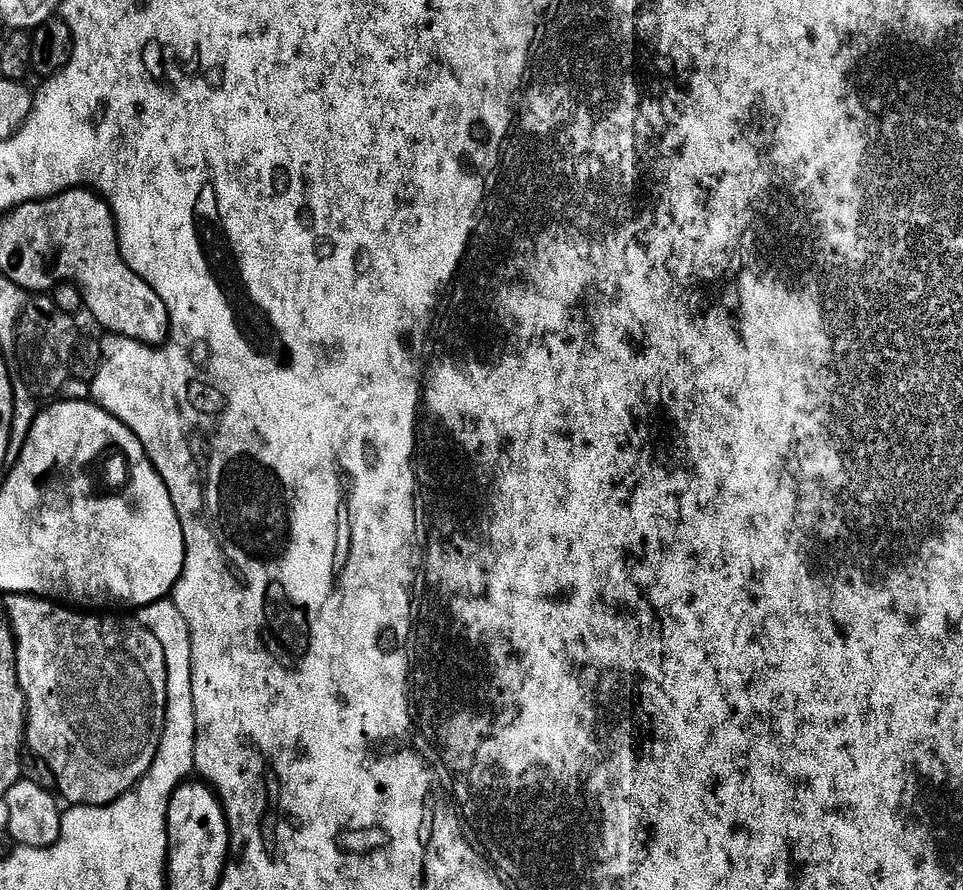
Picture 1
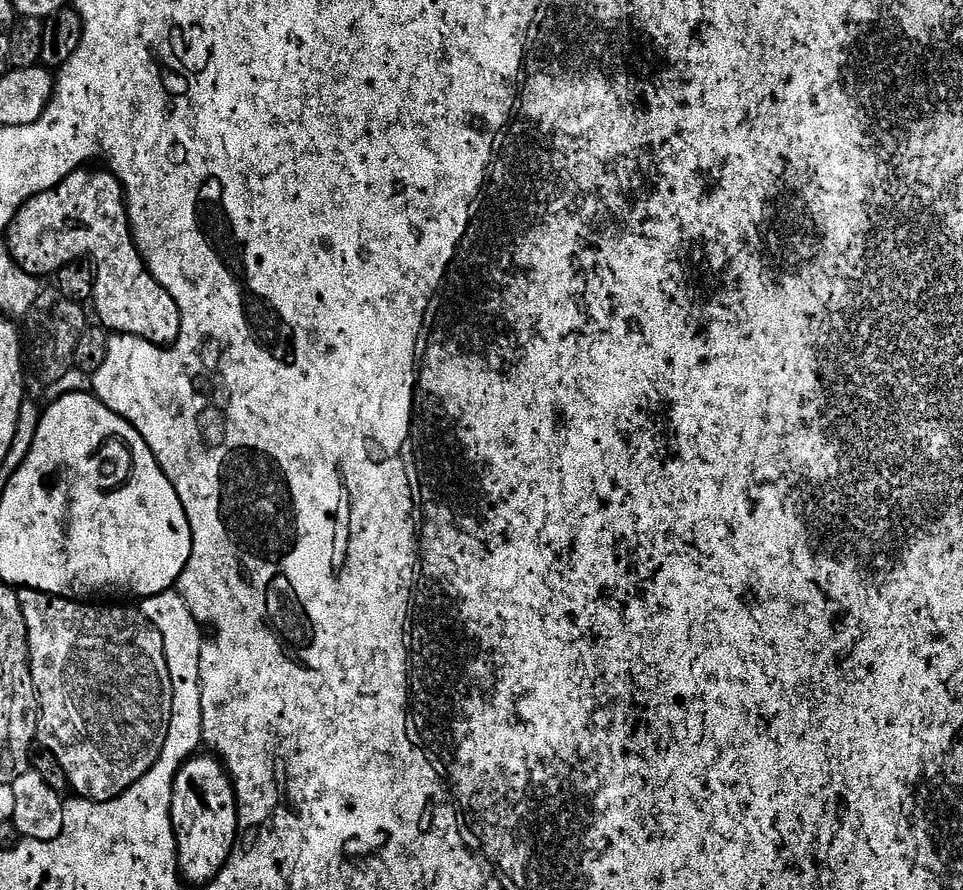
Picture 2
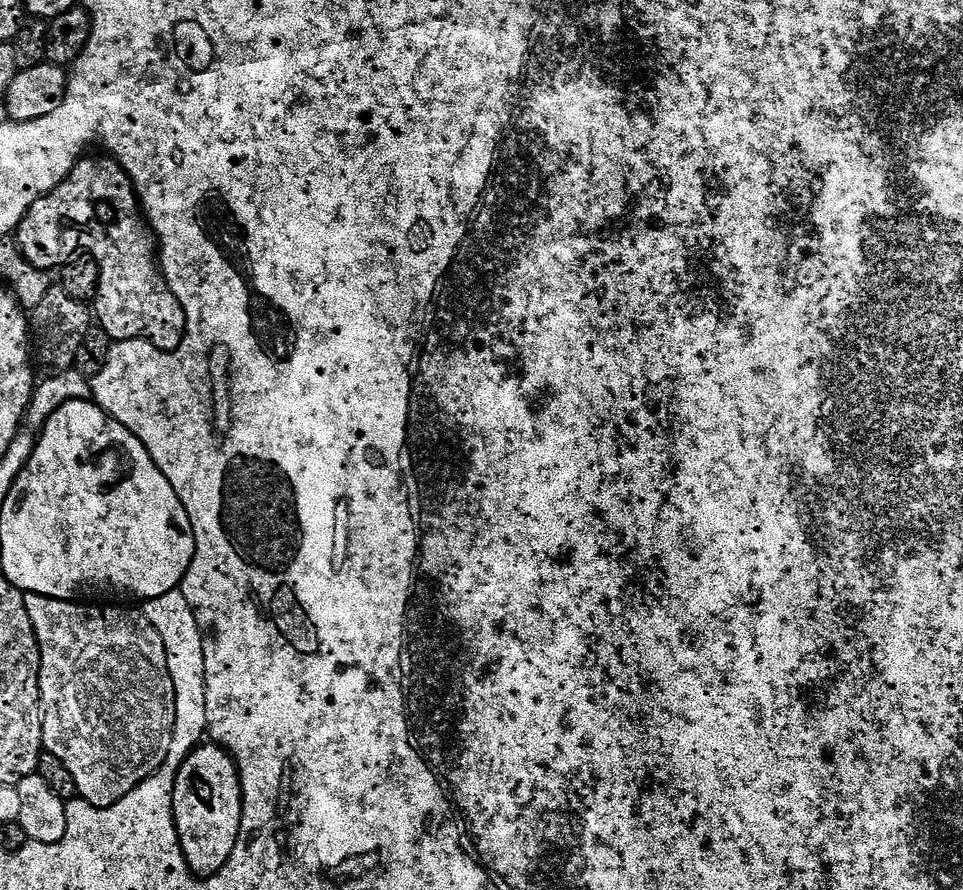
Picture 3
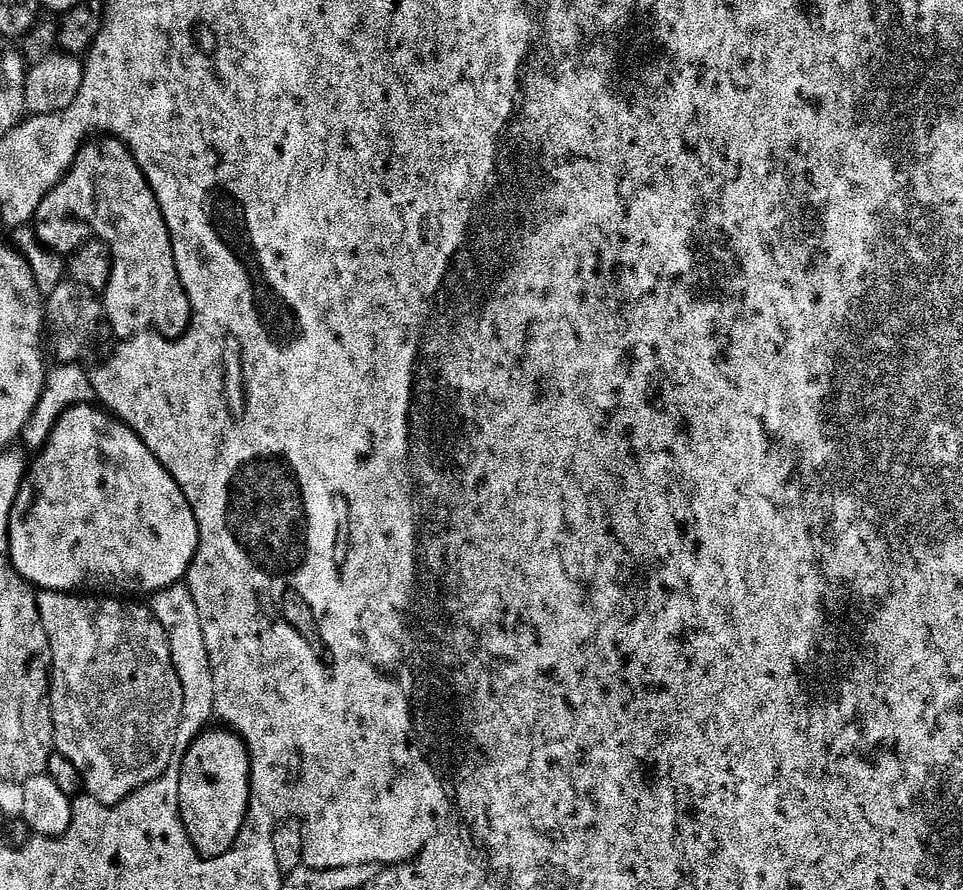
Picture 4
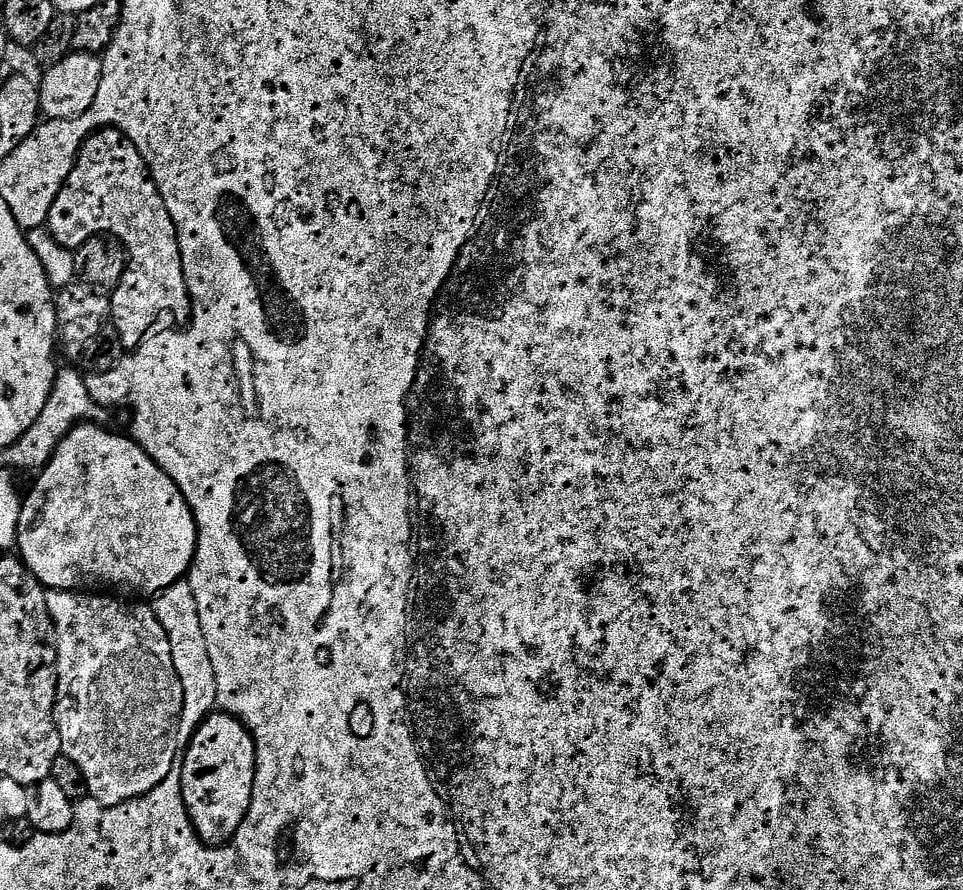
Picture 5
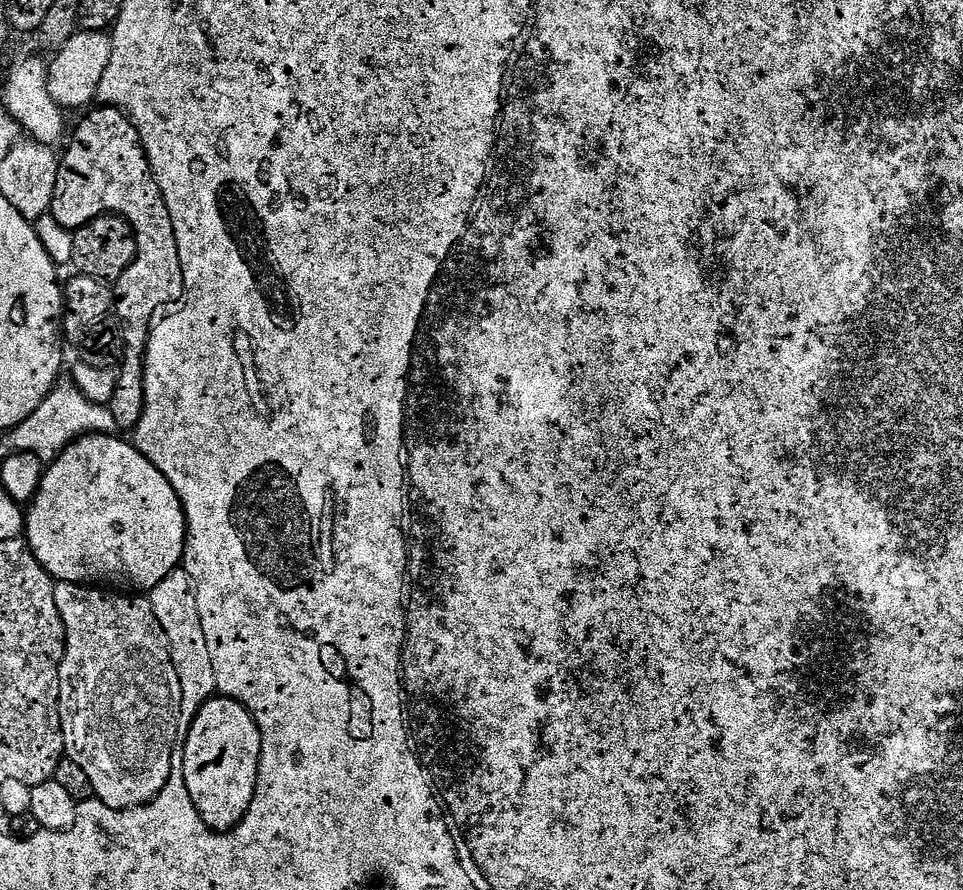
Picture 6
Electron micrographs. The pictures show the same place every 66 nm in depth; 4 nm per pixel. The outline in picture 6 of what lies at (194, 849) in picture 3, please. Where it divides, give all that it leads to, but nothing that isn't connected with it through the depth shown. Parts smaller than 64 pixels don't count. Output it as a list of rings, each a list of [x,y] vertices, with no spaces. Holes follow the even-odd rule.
[[[217,695],[201,705],[182,749],[186,789],[202,822],[213,832],[230,832],[250,810],[258,782],[262,738],[243,705]]]

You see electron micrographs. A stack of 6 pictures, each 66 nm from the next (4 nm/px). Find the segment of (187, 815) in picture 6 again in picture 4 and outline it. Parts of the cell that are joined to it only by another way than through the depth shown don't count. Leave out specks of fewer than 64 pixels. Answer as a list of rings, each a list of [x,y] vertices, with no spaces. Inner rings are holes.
[[[182,582],[171,584],[170,587],[153,593],[149,600],[148,607],[167,632],[171,662],[179,681],[184,685],[182,718],[173,733],[173,745],[169,748],[170,759],[166,761],[159,779],[144,784],[129,797],[132,800],[132,820],[140,820],[140,852],[156,852],[156,868],[160,868],[160,860],[164,860],[164,872],[172,872],[172,860],[168,860],[168,852],[197,852],[181,821],[180,808],[176,805],[176,791],[180,787],[181,764],[188,745],[207,727],[206,722],[213,717],[213,676],[198,609],[187,585]]]

